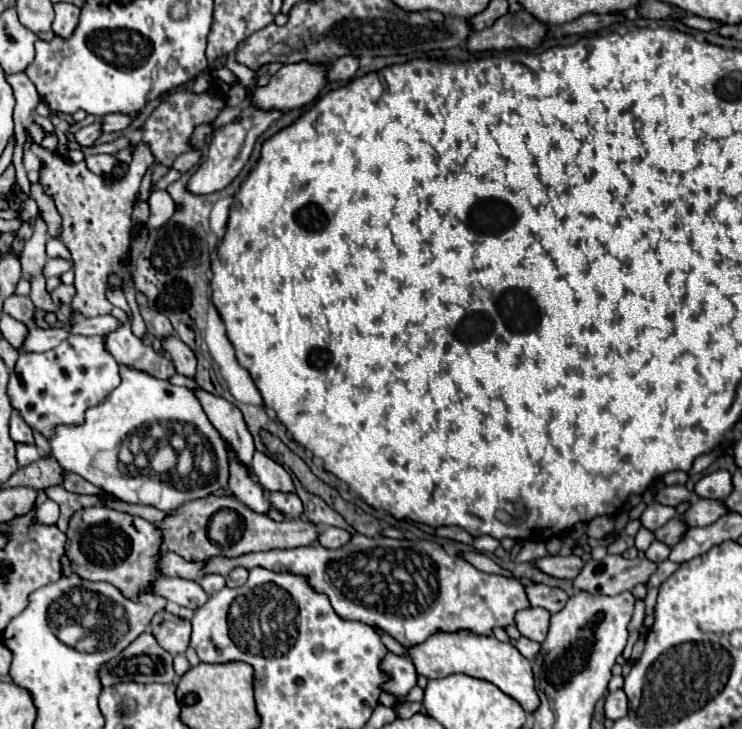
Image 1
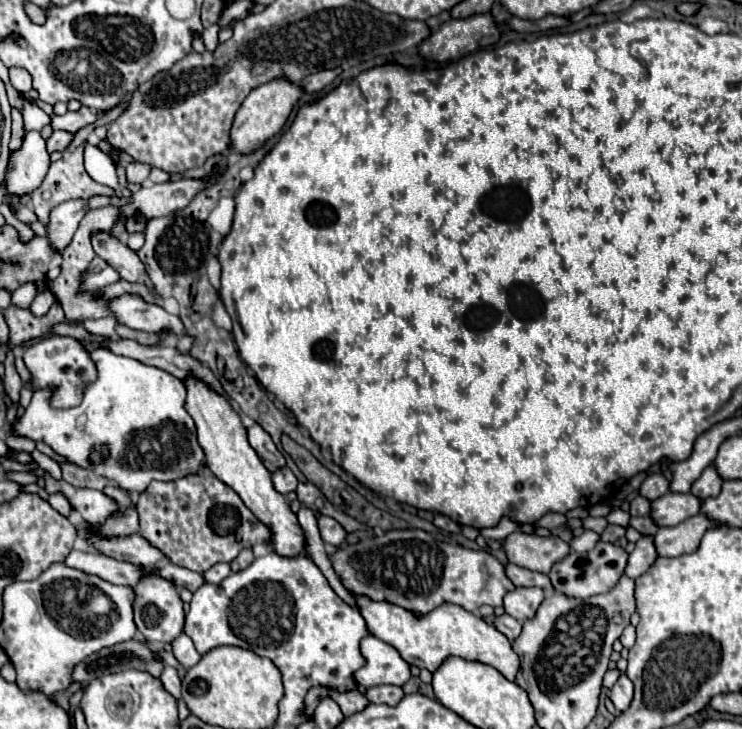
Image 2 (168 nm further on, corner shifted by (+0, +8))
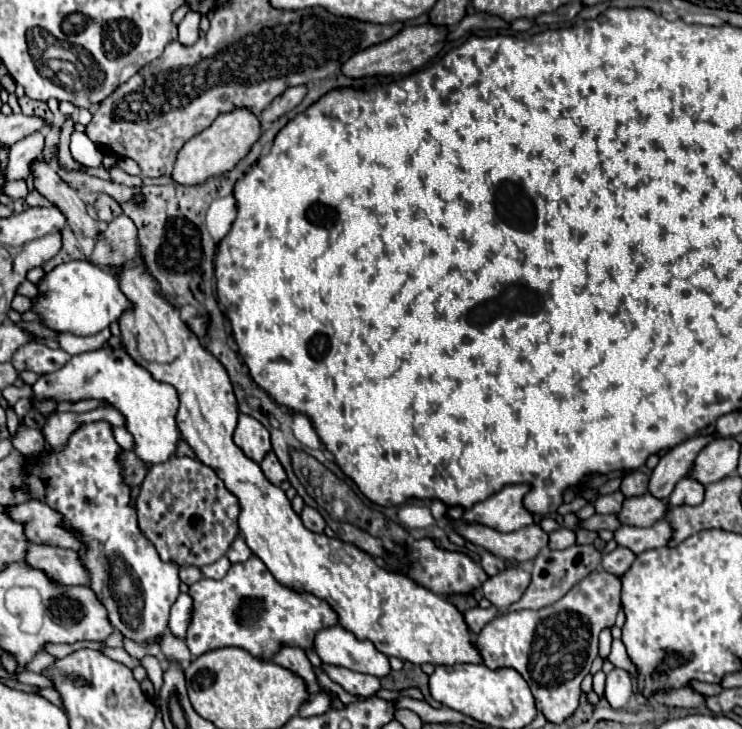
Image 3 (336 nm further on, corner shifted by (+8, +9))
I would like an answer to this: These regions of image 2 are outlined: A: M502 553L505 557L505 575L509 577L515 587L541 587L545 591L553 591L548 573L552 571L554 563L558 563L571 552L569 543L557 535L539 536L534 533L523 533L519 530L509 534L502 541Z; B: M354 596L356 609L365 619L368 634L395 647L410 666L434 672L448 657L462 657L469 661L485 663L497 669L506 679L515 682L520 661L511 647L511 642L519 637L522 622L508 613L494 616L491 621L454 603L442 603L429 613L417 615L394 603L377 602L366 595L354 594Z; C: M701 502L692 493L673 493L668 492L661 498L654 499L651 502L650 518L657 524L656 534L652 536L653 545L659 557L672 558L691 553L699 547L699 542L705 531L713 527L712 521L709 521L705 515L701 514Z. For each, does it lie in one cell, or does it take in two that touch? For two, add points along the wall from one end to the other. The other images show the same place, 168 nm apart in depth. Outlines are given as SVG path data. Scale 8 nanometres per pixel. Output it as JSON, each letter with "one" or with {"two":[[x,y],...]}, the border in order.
{"A":{"two":[[505,561],[507,560],[519,566],[547,574]]},"B":{"two":[[492,621],[491,623],[511,641]]},"C":{"two":[[700,512],[681,520],[673,526],[659,527]]}}

